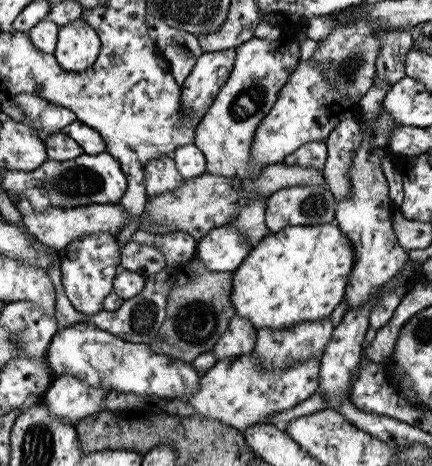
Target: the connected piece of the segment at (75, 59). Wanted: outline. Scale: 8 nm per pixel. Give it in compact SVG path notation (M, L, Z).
M78 18L59 27L53 55L62 71L80 73L94 64L101 46L95 30Z

